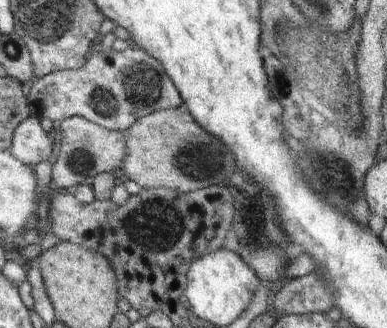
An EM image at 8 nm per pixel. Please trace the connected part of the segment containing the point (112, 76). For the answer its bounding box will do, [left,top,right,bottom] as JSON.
[26,44,184,132]

